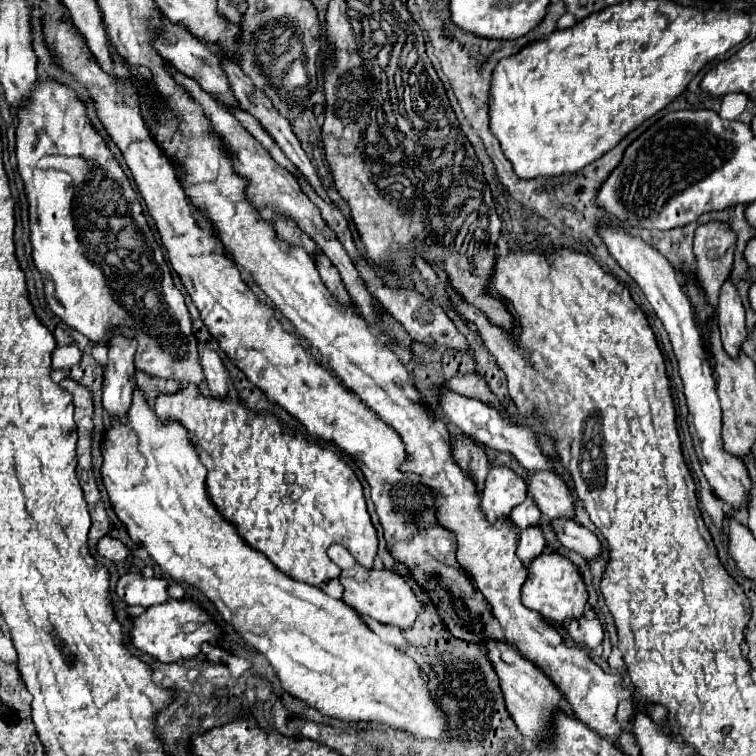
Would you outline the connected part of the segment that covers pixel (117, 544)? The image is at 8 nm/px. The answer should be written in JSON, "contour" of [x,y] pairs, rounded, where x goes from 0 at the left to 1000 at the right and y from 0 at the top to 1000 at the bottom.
{"contour":[[[138,709],[135,714],[130,714],[127,728],[130,728],[130,733],[132,733],[135,738],[148,741],[148,743],[161,743],[161,741],[167,741],[167,735],[172,733],[169,725],[167,725],[159,714],[146,712],[146,709]]]}

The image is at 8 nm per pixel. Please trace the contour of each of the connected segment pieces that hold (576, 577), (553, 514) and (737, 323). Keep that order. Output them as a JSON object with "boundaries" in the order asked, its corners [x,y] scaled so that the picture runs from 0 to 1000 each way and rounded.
{"boundaries":[[[[720,730],[701,746],[698,767],[690,775],[690,799],[717,812],[720,820],[735,825],[765,820],[772,815],[775,794],[778,794],[778,783],[770,770],[770,762],[765,759],[762,749],[751,738],[741,735],[738,730]]],[[[698,624],[696,640],[698,656],[706,659],[720,685],[730,688],[759,683],[759,656],[743,632],[730,624]]],[[[960,370],[952,384],[950,434],[955,442],[958,463],[966,466],[966,471],[976,471],[981,466],[981,455],[987,450],[987,429],[984,429],[981,397],[966,370]]]]}

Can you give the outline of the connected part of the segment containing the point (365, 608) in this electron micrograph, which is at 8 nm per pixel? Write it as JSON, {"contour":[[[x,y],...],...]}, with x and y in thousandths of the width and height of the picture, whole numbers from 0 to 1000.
{"contour":[[[442,720],[434,725],[434,735],[442,746],[450,749],[450,772],[455,775],[455,796],[468,804],[479,815],[489,815],[492,820],[511,825],[511,828],[526,828],[529,833],[537,833],[548,825],[550,815],[558,807],[558,796],[548,788],[542,772],[519,754],[481,754],[458,725]]]}

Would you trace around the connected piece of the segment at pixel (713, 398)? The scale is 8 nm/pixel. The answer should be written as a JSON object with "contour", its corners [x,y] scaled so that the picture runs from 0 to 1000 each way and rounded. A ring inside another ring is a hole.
{"contour":[[[796,299],[794,310],[796,310],[799,323],[804,325],[807,336],[812,339],[812,344],[849,381],[852,392],[862,402],[865,413],[870,415],[870,421],[876,423],[876,429],[886,444],[892,468],[897,474],[899,497],[905,505],[905,521],[907,521],[907,532],[910,532],[910,563],[913,563],[918,593],[926,606],[929,624],[931,624],[934,635],[939,638],[947,656],[952,661],[958,661],[966,672],[971,672],[974,677],[987,675],[987,667],[992,664],[992,651],[997,648],[997,638],[995,638],[984,611],[958,595],[955,577],[952,577],[955,566],[952,566],[952,534],[950,534],[950,521],[947,521],[947,503],[944,503],[942,484],[934,471],[934,460],[931,460],[931,450],[929,450],[929,442],[923,434],[921,413],[918,413],[910,392],[902,386],[899,370],[897,370],[889,349],[884,344],[878,344],[878,339],[870,331],[865,331],[862,325],[857,325],[852,317],[831,312],[823,304],[815,304],[810,299]]]}

